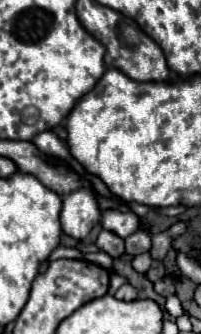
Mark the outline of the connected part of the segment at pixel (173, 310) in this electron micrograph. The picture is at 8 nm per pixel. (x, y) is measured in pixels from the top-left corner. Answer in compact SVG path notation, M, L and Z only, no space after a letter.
M172 295L166 298L164 309L171 316L174 316L174 318L177 318L183 314L183 308L181 306L181 302L176 295Z

